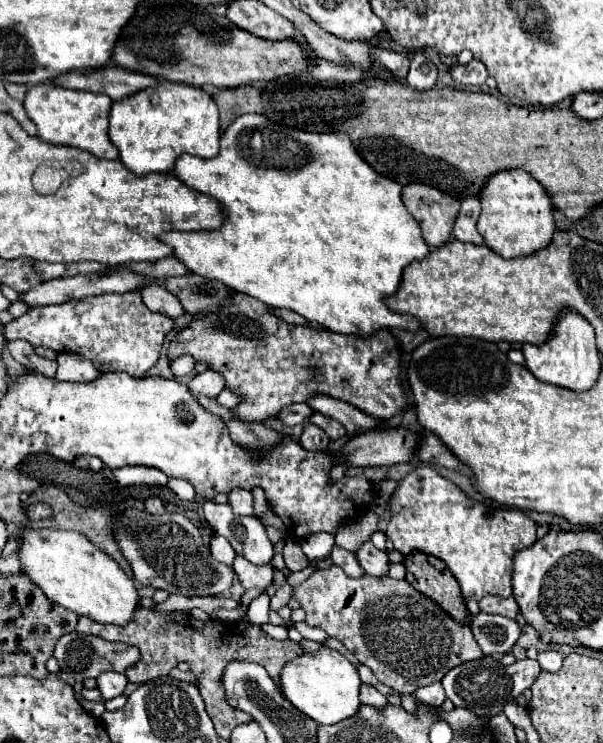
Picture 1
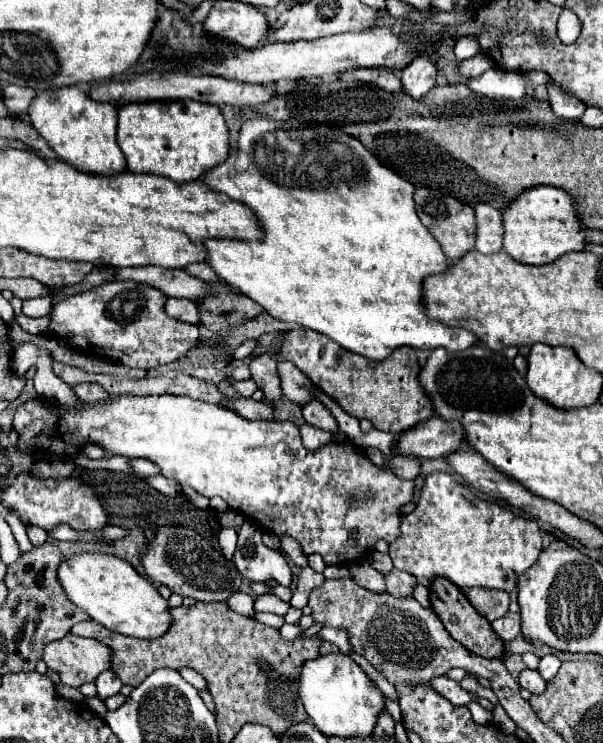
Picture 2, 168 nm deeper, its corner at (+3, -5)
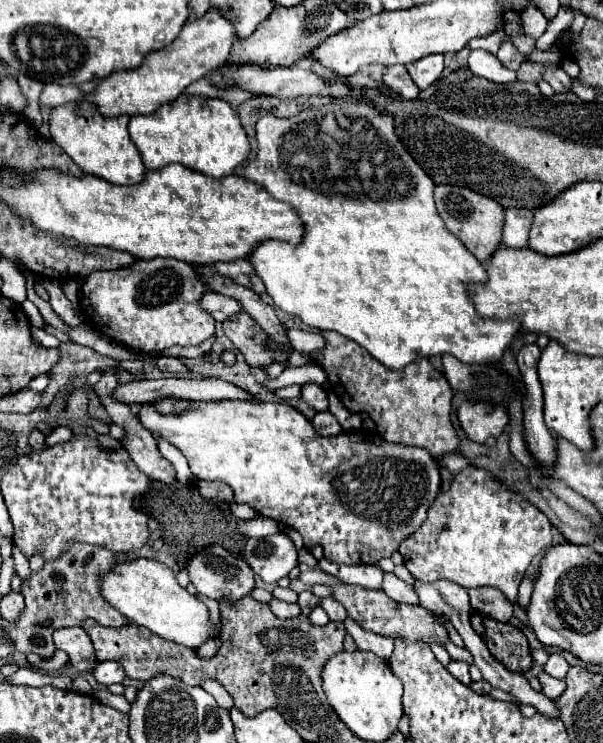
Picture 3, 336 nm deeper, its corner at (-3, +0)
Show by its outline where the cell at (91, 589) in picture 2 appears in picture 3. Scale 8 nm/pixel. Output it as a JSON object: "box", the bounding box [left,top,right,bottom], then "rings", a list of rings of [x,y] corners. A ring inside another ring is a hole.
{"box":[99,559,217,649],"rings":[[[153,559],[121,561],[113,565],[109,573],[99,577],[99,591],[107,599],[107,603],[115,607],[129,623],[145,627],[167,641],[197,649],[211,635],[217,635],[209,625],[207,607],[193,595],[189,595],[177,583],[173,571],[159,561]]]}

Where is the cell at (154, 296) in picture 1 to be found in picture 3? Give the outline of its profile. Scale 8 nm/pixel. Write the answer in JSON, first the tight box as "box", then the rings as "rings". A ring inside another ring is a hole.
{"box":[199,293,241,323],"rings":[[[203,293],[203,297],[199,299],[199,307],[203,311],[207,311],[219,323],[241,309],[241,305],[235,299],[225,297],[225,295],[217,295],[217,293]]]}

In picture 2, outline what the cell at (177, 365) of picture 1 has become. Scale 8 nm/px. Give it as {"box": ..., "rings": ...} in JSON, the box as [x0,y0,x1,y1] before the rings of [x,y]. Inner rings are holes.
{"box":[233,340,257,360],"rings":[[[247,340],[247,342],[243,342],[239,348],[235,348],[233,358],[235,358],[235,360],[247,358],[247,356],[251,356],[251,354],[255,352],[255,348],[257,348],[257,342],[255,342],[255,340]]]}

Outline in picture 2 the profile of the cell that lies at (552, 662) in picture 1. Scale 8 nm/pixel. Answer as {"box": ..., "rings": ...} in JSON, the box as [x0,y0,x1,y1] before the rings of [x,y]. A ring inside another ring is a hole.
{"box":[539,654,561,682],"rings":[[[547,654],[547,656],[543,656],[543,658],[541,658],[541,664],[539,664],[539,674],[541,674],[547,682],[549,682],[549,680],[557,674],[559,666],[561,666],[561,660],[559,660],[555,654]]]}

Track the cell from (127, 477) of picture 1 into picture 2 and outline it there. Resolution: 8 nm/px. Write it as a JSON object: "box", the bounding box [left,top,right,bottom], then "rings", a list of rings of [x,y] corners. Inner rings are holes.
{"box":[131,458,161,476],"rings":[[[135,458],[135,460],[131,460],[131,464],[133,464],[133,468],[135,468],[135,472],[137,474],[141,474],[141,476],[155,476],[155,474],[159,474],[161,470],[151,462],[151,460],[145,460],[145,458]]]}

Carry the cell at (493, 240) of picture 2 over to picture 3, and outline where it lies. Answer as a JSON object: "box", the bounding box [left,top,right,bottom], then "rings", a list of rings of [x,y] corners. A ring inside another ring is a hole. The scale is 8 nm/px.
{"box":[501,207,533,247],"rings":[[[507,207],[503,221],[503,237],[501,245],[505,247],[527,247],[527,233],[533,221],[533,213],[529,209]]]}

